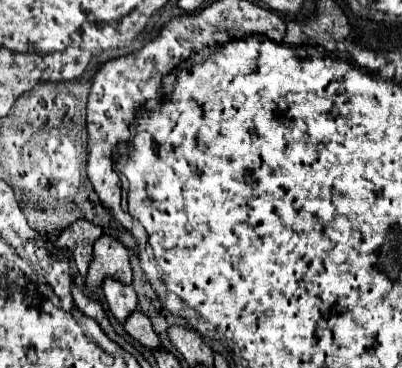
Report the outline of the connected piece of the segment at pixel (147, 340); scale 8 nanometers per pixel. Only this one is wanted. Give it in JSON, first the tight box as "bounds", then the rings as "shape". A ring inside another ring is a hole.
{"bounds":[124,310,160,350],"shape":[[[136,310],[136,312],[130,314],[130,318],[126,320],[124,328],[126,328],[126,332],[128,332],[134,340],[138,340],[142,346],[146,346],[146,348],[150,348],[150,350],[158,350],[158,348],[160,348],[160,338],[158,338],[156,332],[152,330],[152,324],[150,324],[148,316],[142,314],[140,310]]]}

